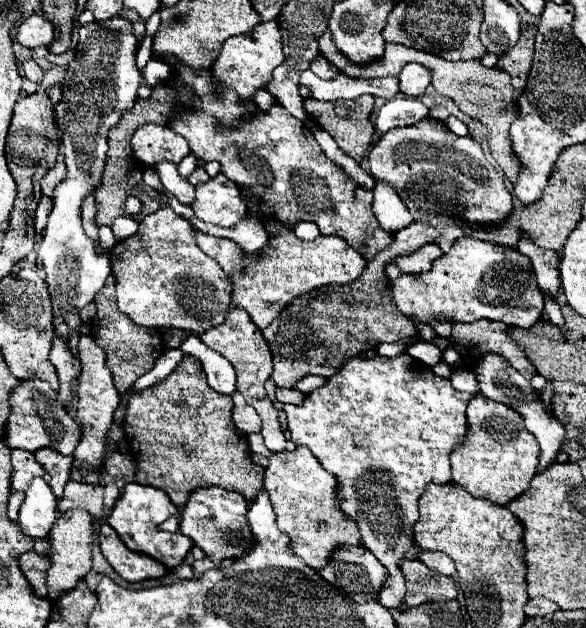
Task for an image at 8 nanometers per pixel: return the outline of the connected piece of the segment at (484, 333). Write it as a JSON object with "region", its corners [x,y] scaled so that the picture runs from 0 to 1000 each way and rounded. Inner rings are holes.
{"region":[[[821,508],[821,511],[807,511],[807,514],[770,514],[770,518],[773,518],[773,524],[770,524],[770,537],[766,540],[742,537],[735,546],[746,549],[753,556],[753,562],[759,562],[763,553],[773,553],[787,565],[787,575],[780,578],[780,584],[804,588],[804,584],[814,581],[814,575],[824,565],[845,562],[845,565],[858,565],[858,572],[865,572],[865,578],[872,578],[872,584],[879,584],[896,604],[906,604],[916,594],[913,584],[910,584],[910,578],[899,572],[896,559],[886,553],[886,546],[869,537],[869,521],[862,514]]]}

